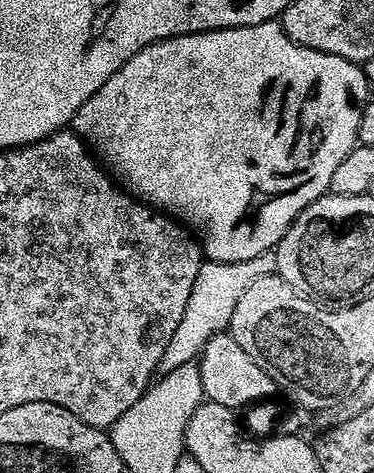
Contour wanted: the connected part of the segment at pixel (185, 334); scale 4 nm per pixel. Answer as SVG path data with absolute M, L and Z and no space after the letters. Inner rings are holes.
M271 252L261 254L256 260L247 262L210 262L200 268L200 276L196 276L196 286L192 288L192 300L188 300L188 308L184 312L184 320L180 320L180 328L176 328L176 336L168 344L164 358L158 365L158 374L171 374L176 368L184 368L184 364L198 362L202 349L217 334L225 334L230 329L230 321L236 312L236 304L240 304L240 296L248 292L248 288L256 280L269 278L278 274L278 255Z

